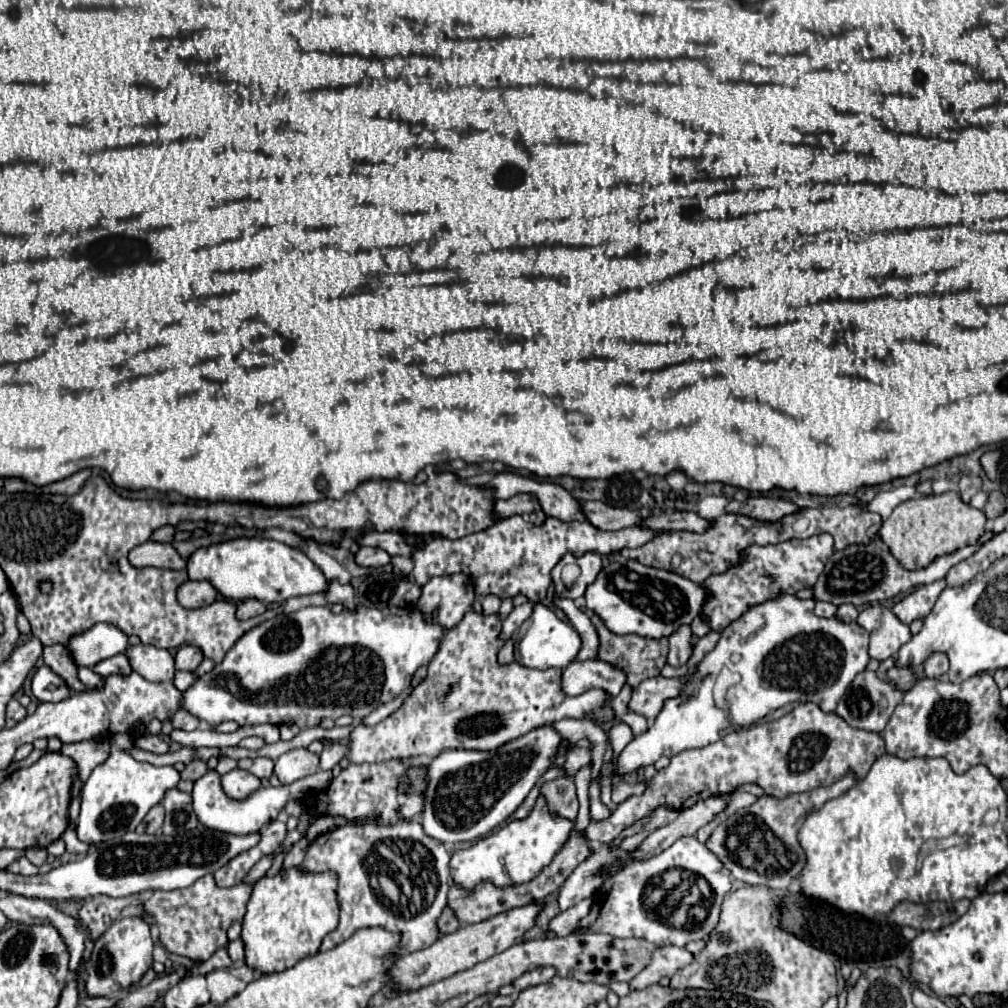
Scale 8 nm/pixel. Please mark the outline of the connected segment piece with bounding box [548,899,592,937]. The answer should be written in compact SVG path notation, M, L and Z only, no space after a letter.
M584 899L580 901L578 905L570 907L568 911L564 913L558 913L552 921L550 921L550 931L556 935L556 937L566 937L570 933L574 933L582 921L582 917L586 917L586 913L590 911L592 907L592 901L590 899Z

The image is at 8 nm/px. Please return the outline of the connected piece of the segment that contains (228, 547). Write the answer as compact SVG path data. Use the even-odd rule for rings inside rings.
M238 537L210 547L196 549L186 565L190 579L210 581L226 599L258 599L264 603L282 603L294 595L324 593L328 579L306 557L304 551L274 539Z

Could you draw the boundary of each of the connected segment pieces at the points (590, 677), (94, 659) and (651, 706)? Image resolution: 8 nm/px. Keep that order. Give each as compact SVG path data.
M590 659L590 661L572 661L564 669L564 679L562 679L562 689L568 695L580 695L588 689L604 689L608 691L610 697L616 697L626 683L626 673L622 669Z
M98 623L92 629L76 635L68 643L78 667L96 665L102 659L114 657L128 649L128 635L110 623Z
M662 675L646 679L634 689L628 709L652 721L662 709L664 701L680 693L680 685L682 685L682 679L666 679Z

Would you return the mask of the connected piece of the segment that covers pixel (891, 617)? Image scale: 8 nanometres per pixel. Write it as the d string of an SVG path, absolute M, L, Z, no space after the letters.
M870 605L866 607L856 623L870 633L870 657L884 661L898 653L898 649L910 641L912 633L888 607Z

